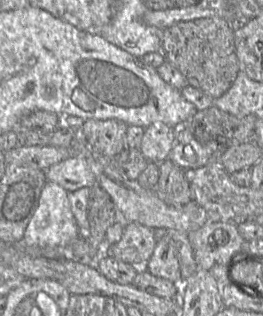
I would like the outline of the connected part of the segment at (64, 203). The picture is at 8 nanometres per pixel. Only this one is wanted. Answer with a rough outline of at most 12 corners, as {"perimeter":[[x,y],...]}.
{"perimeter":[[47,181],[22,243],[80,236],[68,192]]}

